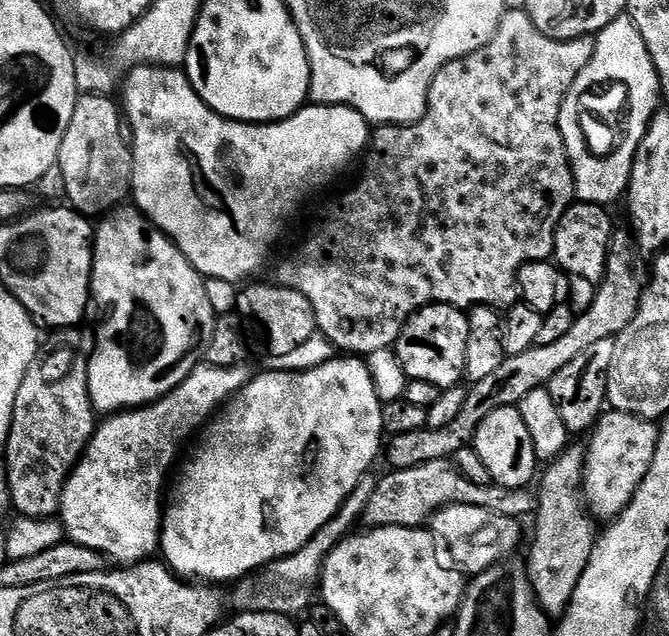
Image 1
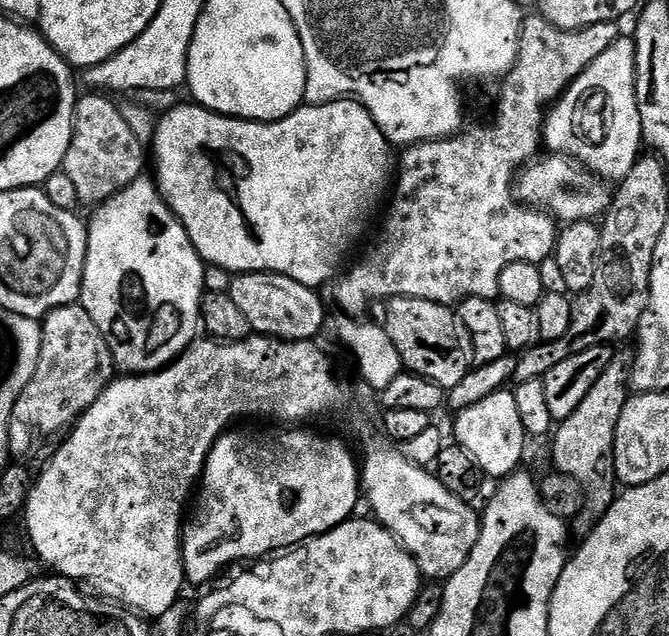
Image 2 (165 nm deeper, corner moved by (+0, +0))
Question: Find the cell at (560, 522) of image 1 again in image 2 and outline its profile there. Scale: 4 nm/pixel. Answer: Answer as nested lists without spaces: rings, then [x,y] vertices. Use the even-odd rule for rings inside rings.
[[[613,355],[612,360],[598,374],[598,382],[590,386],[590,394],[582,398],[578,410],[570,418],[555,425],[552,440],[552,464],[557,473],[574,478],[584,489],[584,507],[575,517],[574,525],[580,534],[587,534],[596,523],[608,513],[618,495],[616,463],[614,462],[614,442],[618,434],[618,418],[630,395],[630,360],[626,355]]]

